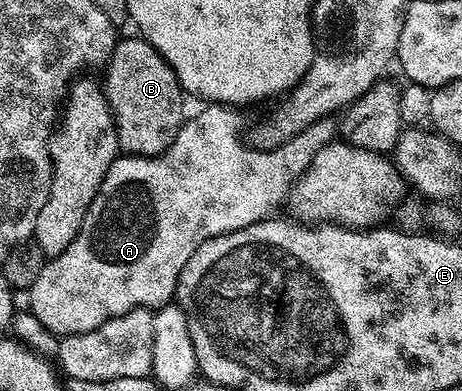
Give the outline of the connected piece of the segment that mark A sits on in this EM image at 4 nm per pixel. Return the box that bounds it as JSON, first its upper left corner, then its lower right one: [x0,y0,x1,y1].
[29,103,337,338]

